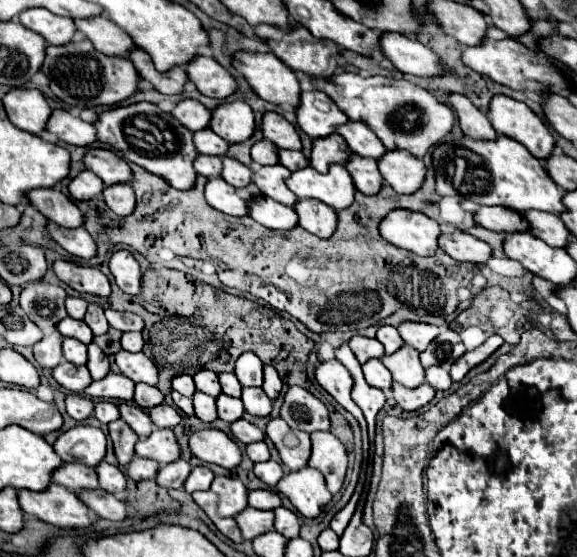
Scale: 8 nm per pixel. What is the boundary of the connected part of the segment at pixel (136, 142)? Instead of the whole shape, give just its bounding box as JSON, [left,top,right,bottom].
[93,103,199,189]

